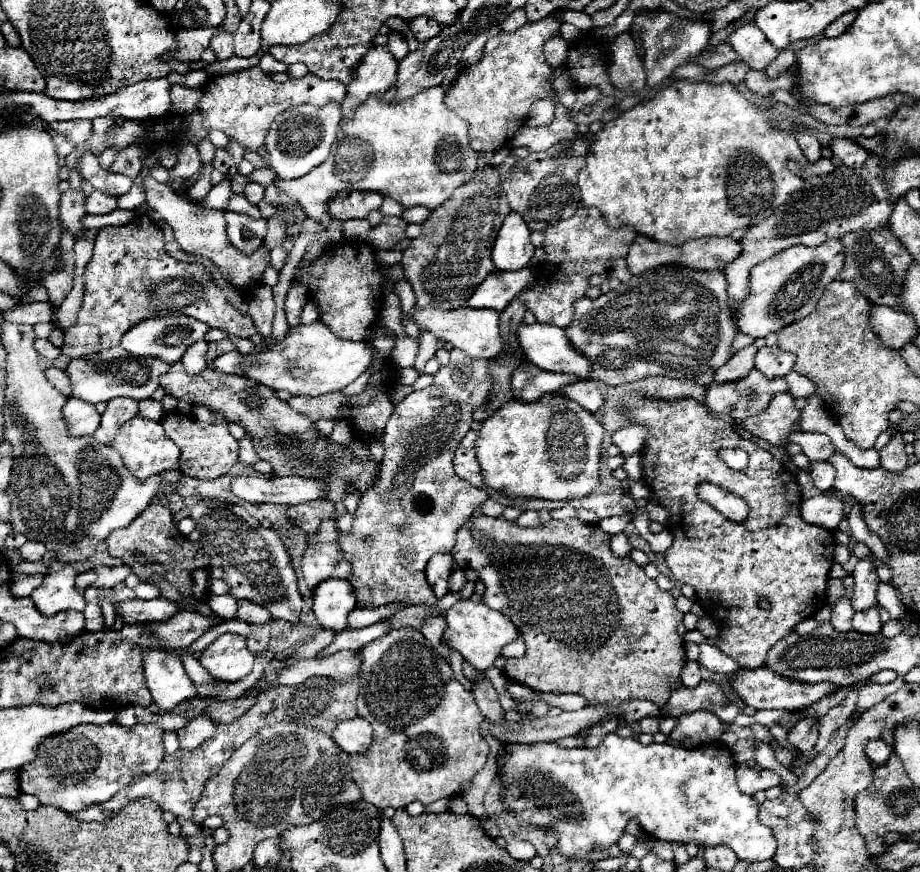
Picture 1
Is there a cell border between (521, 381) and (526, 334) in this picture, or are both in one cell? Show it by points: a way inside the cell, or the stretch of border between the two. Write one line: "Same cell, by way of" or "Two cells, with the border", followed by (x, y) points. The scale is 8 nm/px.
Two cells, with the border (523, 359), (531, 361), (531, 363), (539, 367), (540, 370), (556, 371), (556, 374), (575, 374), (577, 377)

